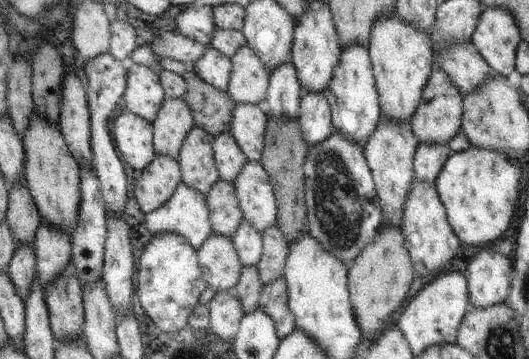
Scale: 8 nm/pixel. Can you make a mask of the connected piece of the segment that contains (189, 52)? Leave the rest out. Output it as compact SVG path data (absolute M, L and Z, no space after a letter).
M174 30L154 38L150 48L158 55L192 66L204 56L204 53L208 49L212 49L213 46L211 44L208 46L203 45Z

